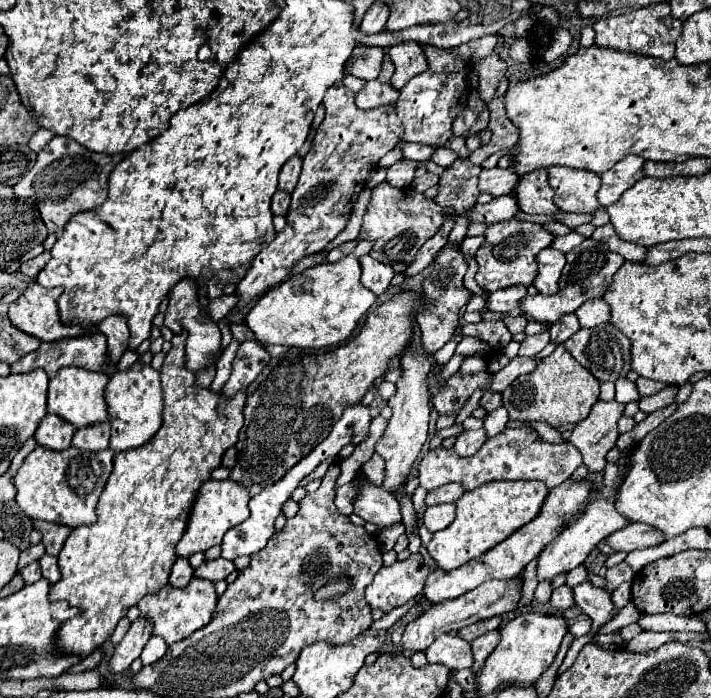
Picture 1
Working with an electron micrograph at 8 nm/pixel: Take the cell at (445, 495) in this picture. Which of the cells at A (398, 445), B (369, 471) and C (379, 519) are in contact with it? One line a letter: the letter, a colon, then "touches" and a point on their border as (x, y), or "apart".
A: apart
B: apart
C: apart

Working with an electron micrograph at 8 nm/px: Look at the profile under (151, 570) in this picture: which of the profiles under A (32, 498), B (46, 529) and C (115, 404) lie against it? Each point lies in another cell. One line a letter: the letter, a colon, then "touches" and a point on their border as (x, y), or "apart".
A: touches (99, 498)
B: touches (64, 543)
C: touches (161, 418)

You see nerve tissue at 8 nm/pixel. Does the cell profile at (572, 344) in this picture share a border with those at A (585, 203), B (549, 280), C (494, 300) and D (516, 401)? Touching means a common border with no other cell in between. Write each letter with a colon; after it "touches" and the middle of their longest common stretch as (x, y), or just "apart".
A: apart
B: apart
C: apart
D: touches (580, 363)

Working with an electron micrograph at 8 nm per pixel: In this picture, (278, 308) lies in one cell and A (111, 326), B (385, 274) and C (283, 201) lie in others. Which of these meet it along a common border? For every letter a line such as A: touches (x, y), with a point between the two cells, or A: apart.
A: apart
B: touches (361, 280)
C: apart

